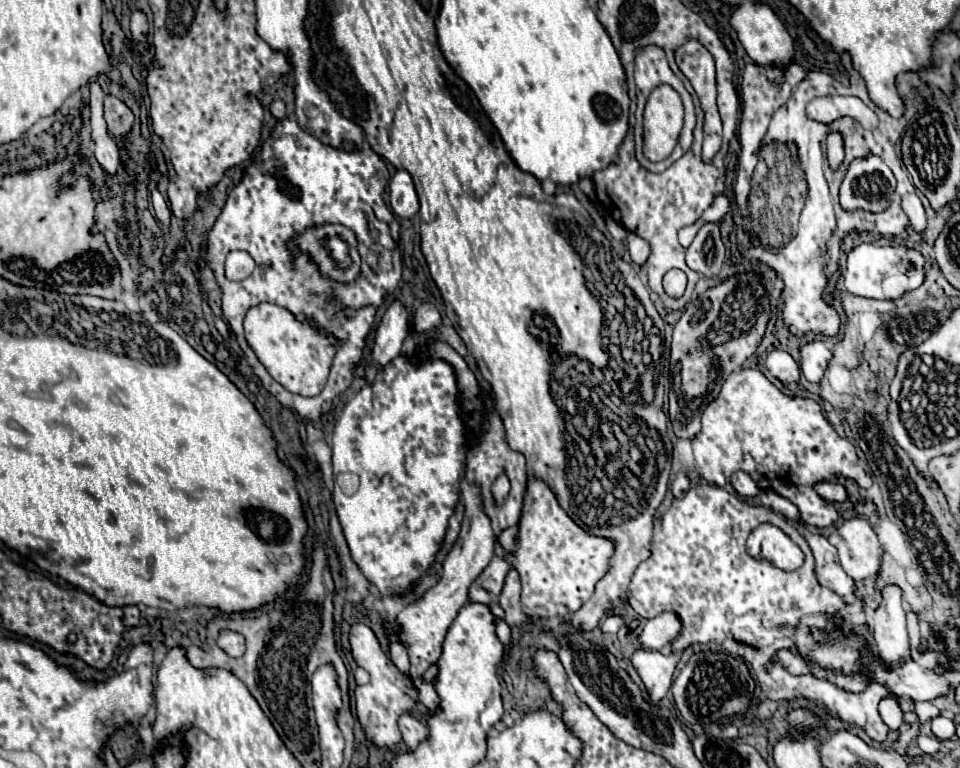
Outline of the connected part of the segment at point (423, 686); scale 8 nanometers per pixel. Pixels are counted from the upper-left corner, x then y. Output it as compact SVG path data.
M414 679L414 685L420 693L420 703L426 705L430 711L440 709L440 697L436 695L436 689L430 683L424 683L422 679Z

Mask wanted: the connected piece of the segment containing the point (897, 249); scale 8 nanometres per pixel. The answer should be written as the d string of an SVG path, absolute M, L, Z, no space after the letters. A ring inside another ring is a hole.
M860 243L848 253L848 263L846 263L846 269L842 271L842 279L844 279L846 291L850 291L852 295L872 297L872 299L898 299L923 283L925 265L925 257L916 249L908 249L904 245L884 246L878 243Z

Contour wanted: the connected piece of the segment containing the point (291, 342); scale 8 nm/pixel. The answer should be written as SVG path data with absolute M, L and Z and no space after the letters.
M260 303L248 311L244 317L244 337L248 339L248 345L266 367L266 371L284 389L304 397L314 397L322 391L332 357L336 353L330 337L320 335L308 323L296 321L290 311L272 303Z

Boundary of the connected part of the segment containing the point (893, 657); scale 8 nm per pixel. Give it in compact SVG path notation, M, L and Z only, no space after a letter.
M886 587L882 591L882 605L874 611L870 629L880 663L890 671L900 667L908 659L908 629L898 587Z

